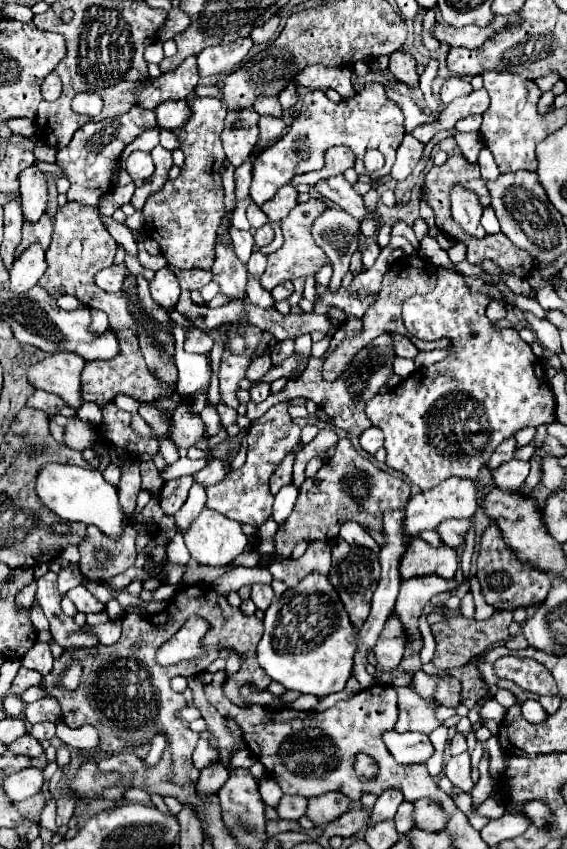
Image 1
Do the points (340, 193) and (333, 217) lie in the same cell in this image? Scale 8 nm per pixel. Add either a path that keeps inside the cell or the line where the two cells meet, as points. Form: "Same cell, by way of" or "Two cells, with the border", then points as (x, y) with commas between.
Two cells, with the border (329, 204), (339, 206), (360, 222)

